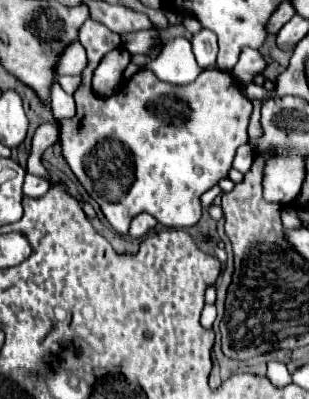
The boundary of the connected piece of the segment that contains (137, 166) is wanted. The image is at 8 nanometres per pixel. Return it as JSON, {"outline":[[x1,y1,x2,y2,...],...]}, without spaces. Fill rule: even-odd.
{"outline":[[87,20,79,28,79,42,83,44,83,48,87,48,89,68,85,68,85,72,81,74,81,84,73,94,77,112,73,118,59,120,63,158,67,160,73,174,79,180,85,180,87,194,91,194,91,198,101,206,105,218,119,234,127,234,133,216,141,212,153,214,163,226,169,228,187,228,197,224,203,214,201,194,229,174,235,150,241,144,247,144,247,124,253,106,249,100,245,100,245,96,241,96,241,84,235,80,235,76,217,68,205,68,197,76,197,80,187,86,173,86,161,82,151,70,139,70,113,96,95,98,91,78,97,64,109,50,119,46,123,40,129,52,143,54,151,48,151,44,157,42,157,38,159,36,155,28,119,36,115,32,109,32,109,28,105,28,103,24],[167,94,175,96,177,100,157,100]]}

